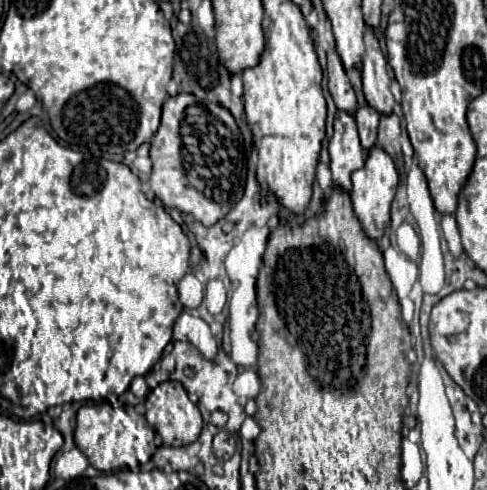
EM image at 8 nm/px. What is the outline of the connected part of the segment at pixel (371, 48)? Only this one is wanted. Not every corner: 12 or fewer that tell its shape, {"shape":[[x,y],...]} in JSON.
{"shape":[[372,29],[364,33],[362,91],[380,115],[390,115],[388,63]]}

